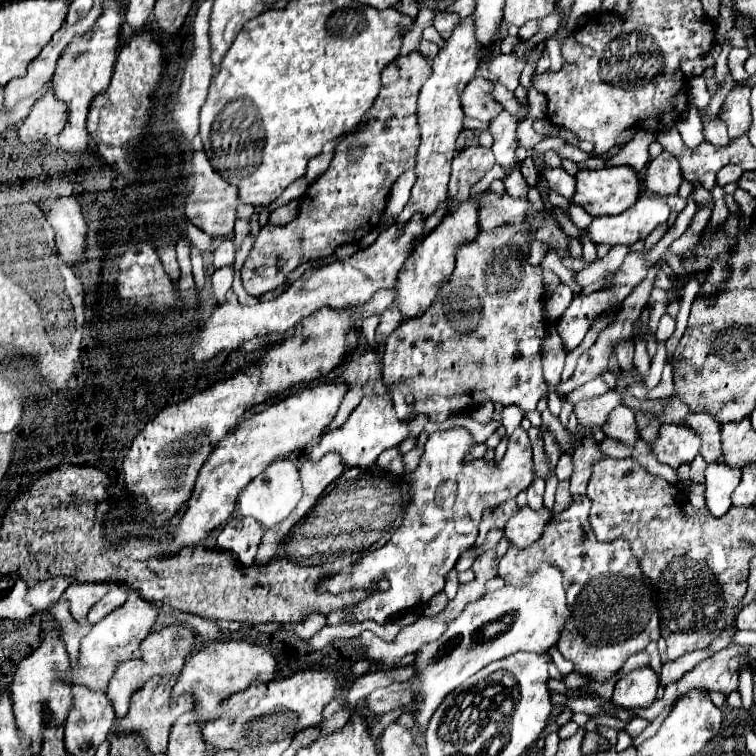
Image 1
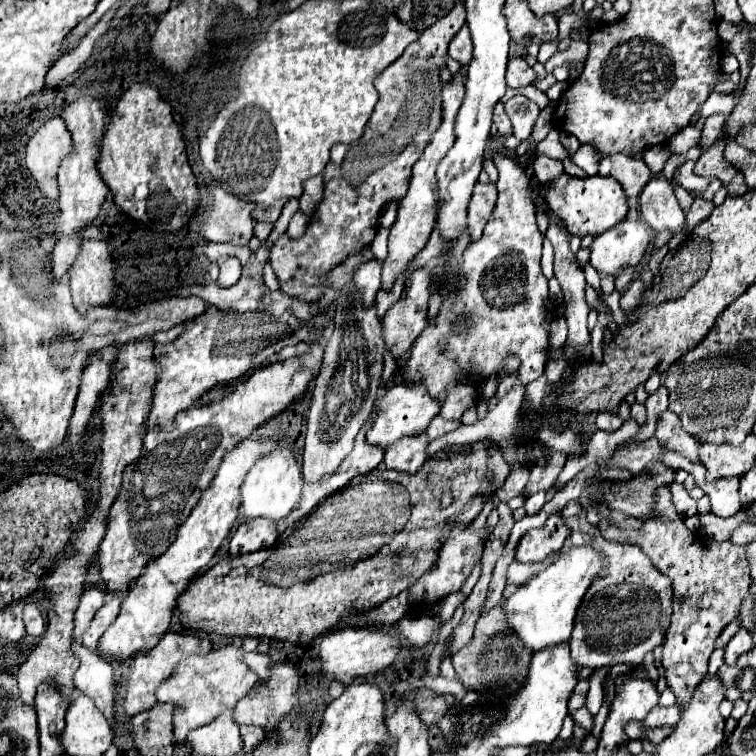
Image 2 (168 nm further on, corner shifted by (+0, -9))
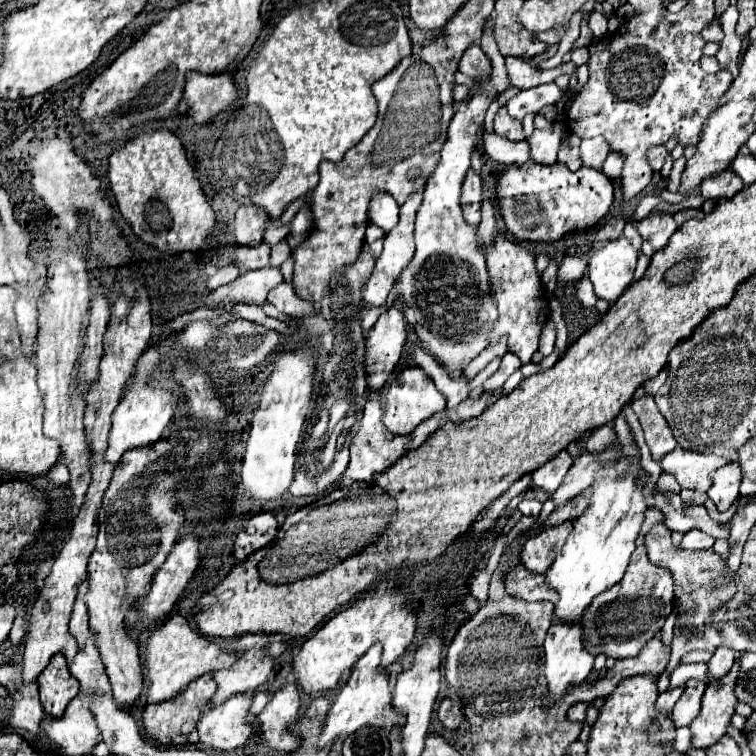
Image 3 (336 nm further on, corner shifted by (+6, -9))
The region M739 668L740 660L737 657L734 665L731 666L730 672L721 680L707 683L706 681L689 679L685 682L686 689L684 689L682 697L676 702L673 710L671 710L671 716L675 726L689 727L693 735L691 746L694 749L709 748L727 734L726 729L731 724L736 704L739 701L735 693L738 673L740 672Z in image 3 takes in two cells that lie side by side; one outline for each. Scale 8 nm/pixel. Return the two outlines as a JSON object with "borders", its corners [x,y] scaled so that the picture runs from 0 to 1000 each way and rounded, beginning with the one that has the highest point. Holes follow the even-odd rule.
{"borders":[[[[975,869],[960,896],[935,903],[926,946],[911,960],[917,972],[914,987],[918,991],[938,989],[962,971],[960,964],[967,958],[978,927],[972,917],[978,884],[979,873]]],[[[911,898],[902,922],[894,929],[888,947],[893,960],[911,962],[915,954],[926,946],[929,922],[935,909],[935,902]]]]}

